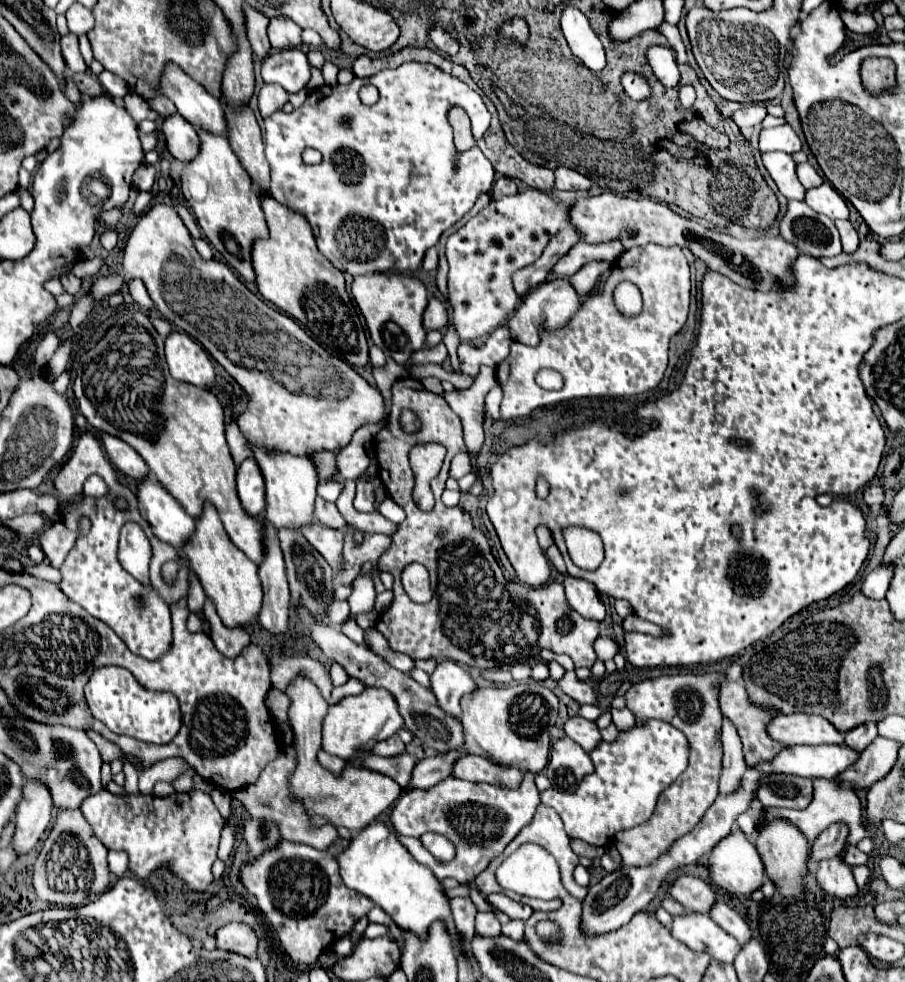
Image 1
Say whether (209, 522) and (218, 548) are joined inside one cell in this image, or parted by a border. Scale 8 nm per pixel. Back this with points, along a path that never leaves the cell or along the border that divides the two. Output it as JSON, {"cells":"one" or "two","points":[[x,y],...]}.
{"cells":"one","points":[[210,535]]}

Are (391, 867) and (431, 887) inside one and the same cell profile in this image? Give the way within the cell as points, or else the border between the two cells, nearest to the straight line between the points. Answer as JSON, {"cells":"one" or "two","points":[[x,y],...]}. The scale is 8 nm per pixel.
{"cells":"one","points":[[411,878]]}

